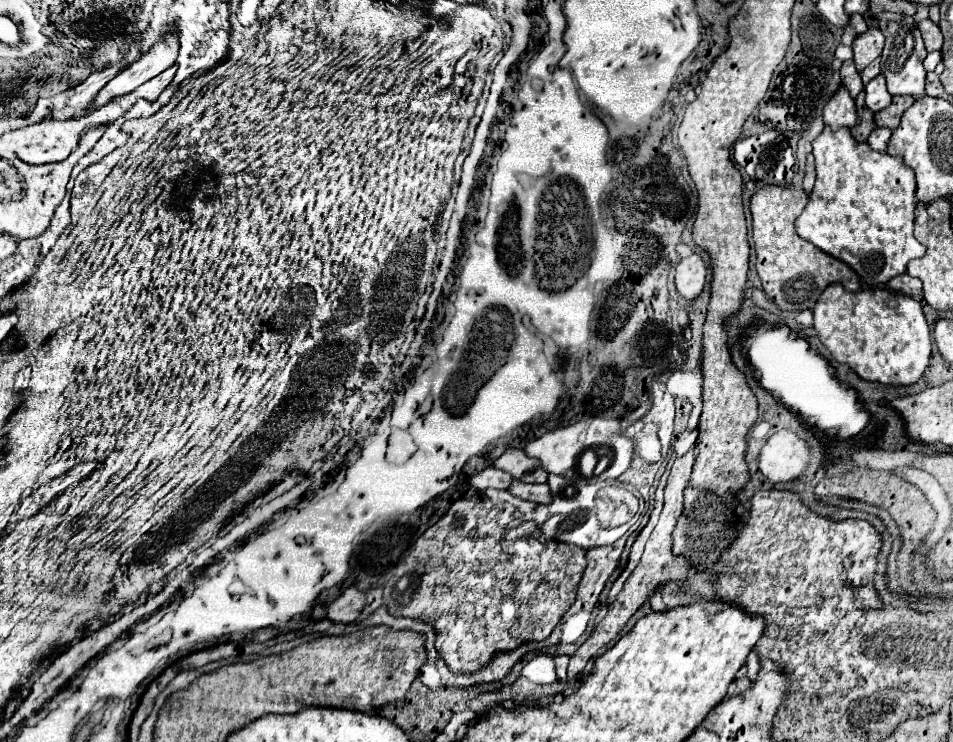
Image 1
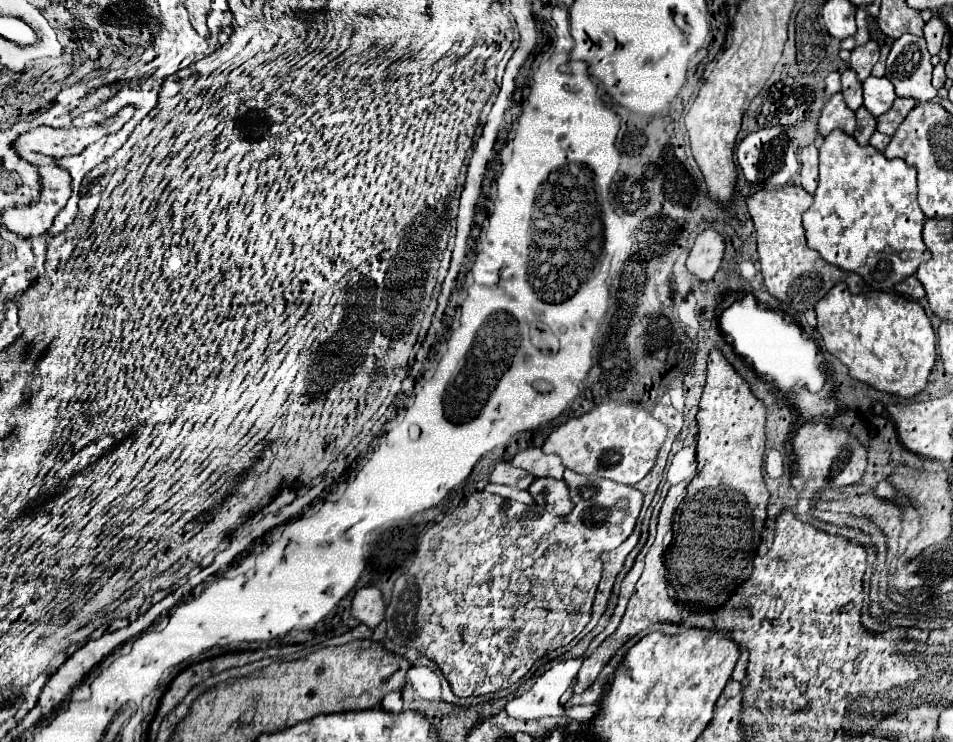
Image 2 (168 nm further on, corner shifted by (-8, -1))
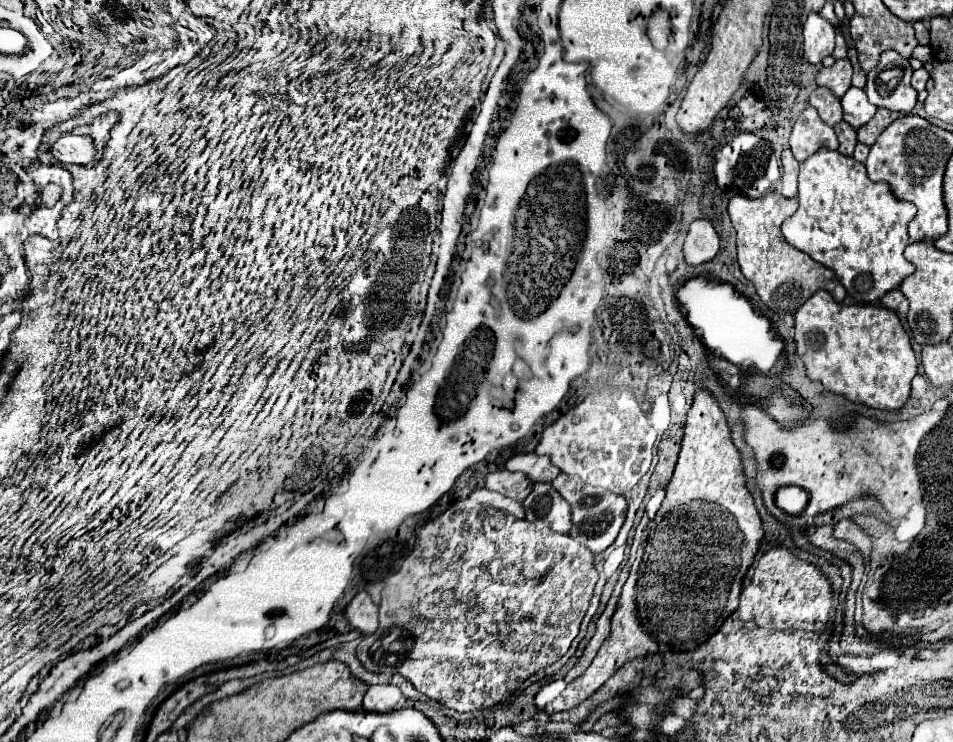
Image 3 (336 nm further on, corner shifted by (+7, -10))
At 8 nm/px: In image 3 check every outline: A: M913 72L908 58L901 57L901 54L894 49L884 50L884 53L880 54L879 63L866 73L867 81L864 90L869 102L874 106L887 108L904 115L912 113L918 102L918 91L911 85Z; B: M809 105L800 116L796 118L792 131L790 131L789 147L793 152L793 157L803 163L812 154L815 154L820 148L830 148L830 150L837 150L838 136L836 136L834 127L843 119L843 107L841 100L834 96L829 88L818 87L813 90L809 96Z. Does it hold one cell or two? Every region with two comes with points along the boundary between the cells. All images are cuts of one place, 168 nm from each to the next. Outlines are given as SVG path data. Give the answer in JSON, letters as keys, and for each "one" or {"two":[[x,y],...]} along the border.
{"A":"one","B":{"two":[[810,104],[816,110],[818,116],[833,127]]}}

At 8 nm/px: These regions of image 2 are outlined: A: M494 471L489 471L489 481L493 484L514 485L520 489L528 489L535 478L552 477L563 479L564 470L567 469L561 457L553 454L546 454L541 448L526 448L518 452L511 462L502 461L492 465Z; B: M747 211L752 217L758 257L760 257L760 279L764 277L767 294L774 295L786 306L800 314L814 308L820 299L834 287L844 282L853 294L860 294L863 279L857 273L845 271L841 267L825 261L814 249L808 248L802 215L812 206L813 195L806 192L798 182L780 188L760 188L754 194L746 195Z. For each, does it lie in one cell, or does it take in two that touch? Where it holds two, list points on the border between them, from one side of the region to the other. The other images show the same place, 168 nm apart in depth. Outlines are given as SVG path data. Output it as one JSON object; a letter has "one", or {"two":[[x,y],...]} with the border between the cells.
{"A":{"two":[[510,462],[527,470],[534,478]]},"B":"one"}

